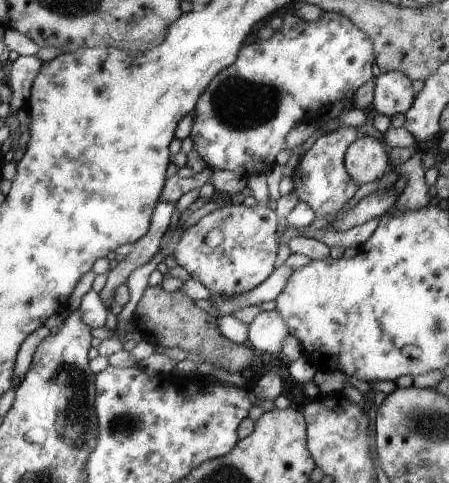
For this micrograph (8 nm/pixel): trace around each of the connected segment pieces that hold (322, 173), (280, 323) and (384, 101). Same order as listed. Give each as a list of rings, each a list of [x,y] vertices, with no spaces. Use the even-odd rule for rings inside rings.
[[[341,124],[335,130],[323,132],[294,169],[291,175],[293,190],[298,194],[300,201],[307,202],[312,207],[316,218],[322,218],[326,214],[338,214],[360,187],[361,184],[352,178],[345,164],[347,148],[356,138],[358,132],[353,126]]]
[[[276,309],[261,311],[249,324],[246,343],[254,350],[278,354],[289,334],[287,322]]]
[[[388,71],[375,78],[372,103],[379,113],[393,117],[408,111],[414,102],[412,79],[407,74]]]

